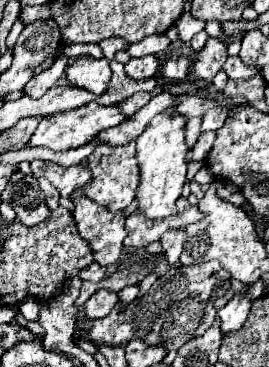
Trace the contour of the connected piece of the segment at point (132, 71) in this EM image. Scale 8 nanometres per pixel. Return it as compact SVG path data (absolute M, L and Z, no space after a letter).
M143 56L143 58L131 58L125 64L125 72L129 78L133 80L143 80L143 78L151 78L159 68L159 62L155 56Z

